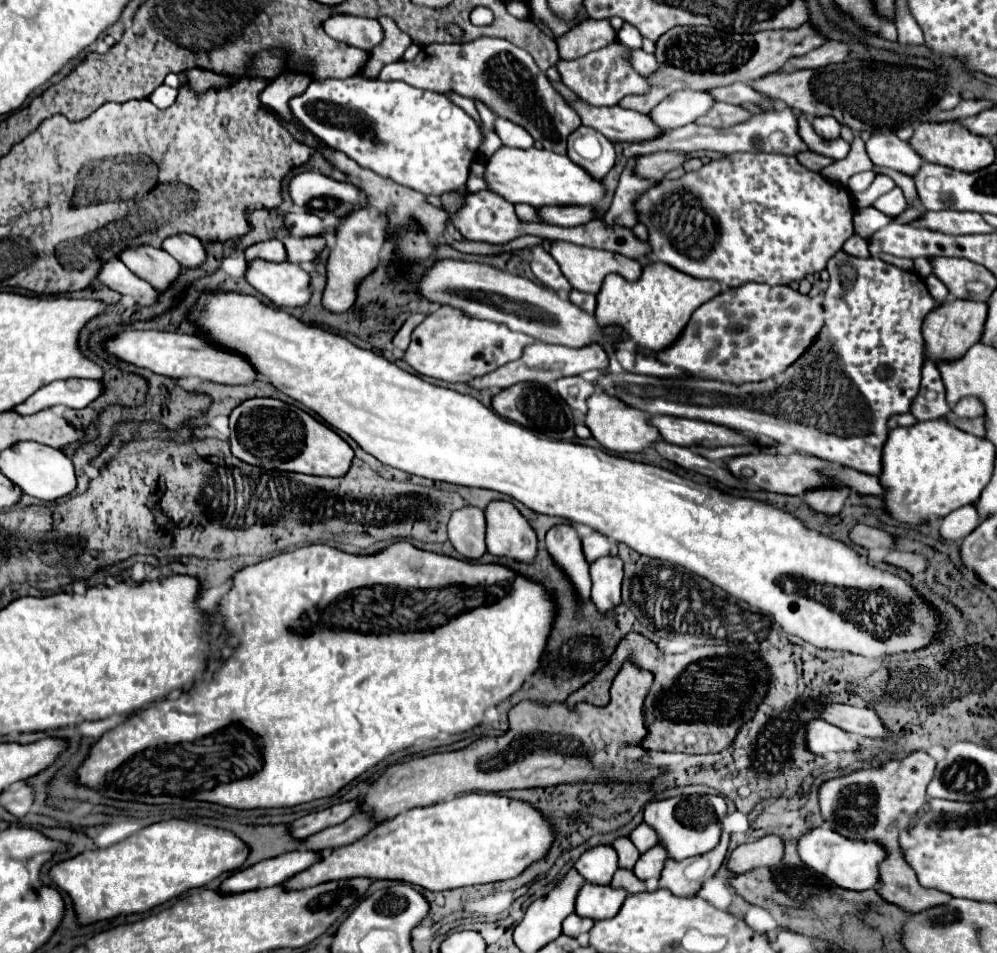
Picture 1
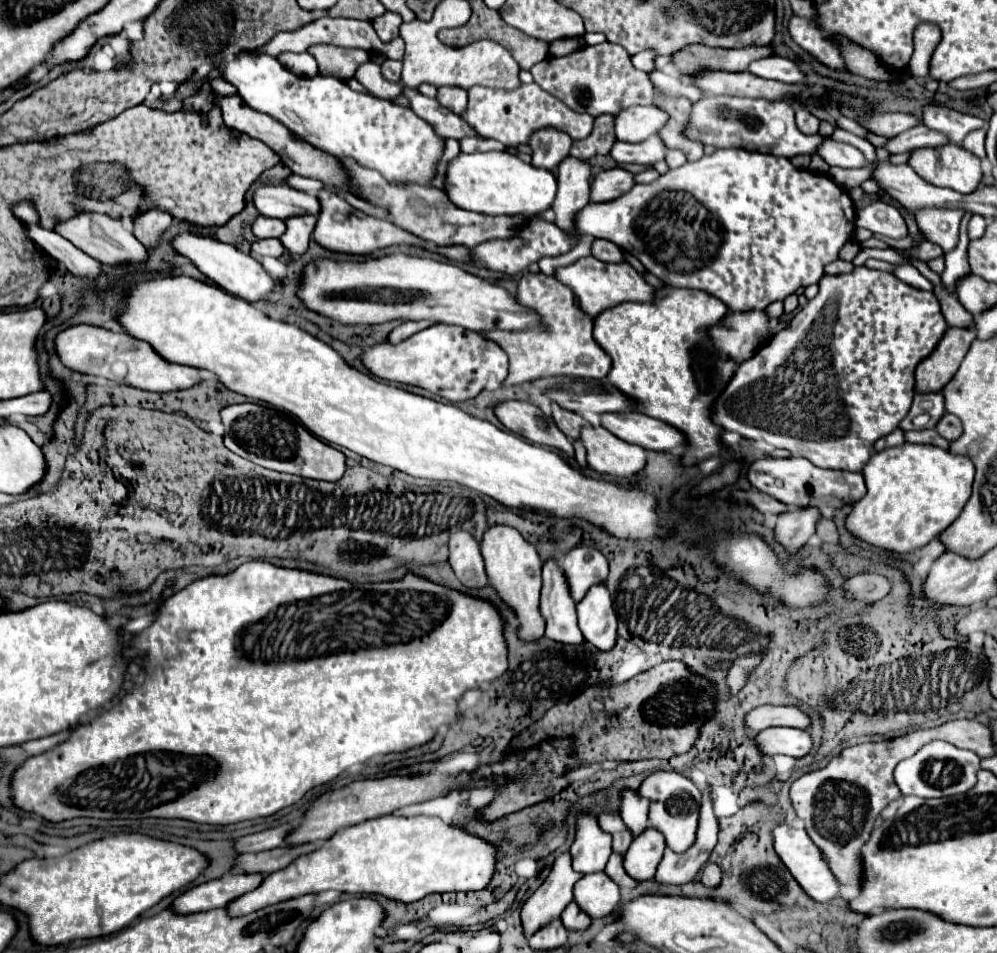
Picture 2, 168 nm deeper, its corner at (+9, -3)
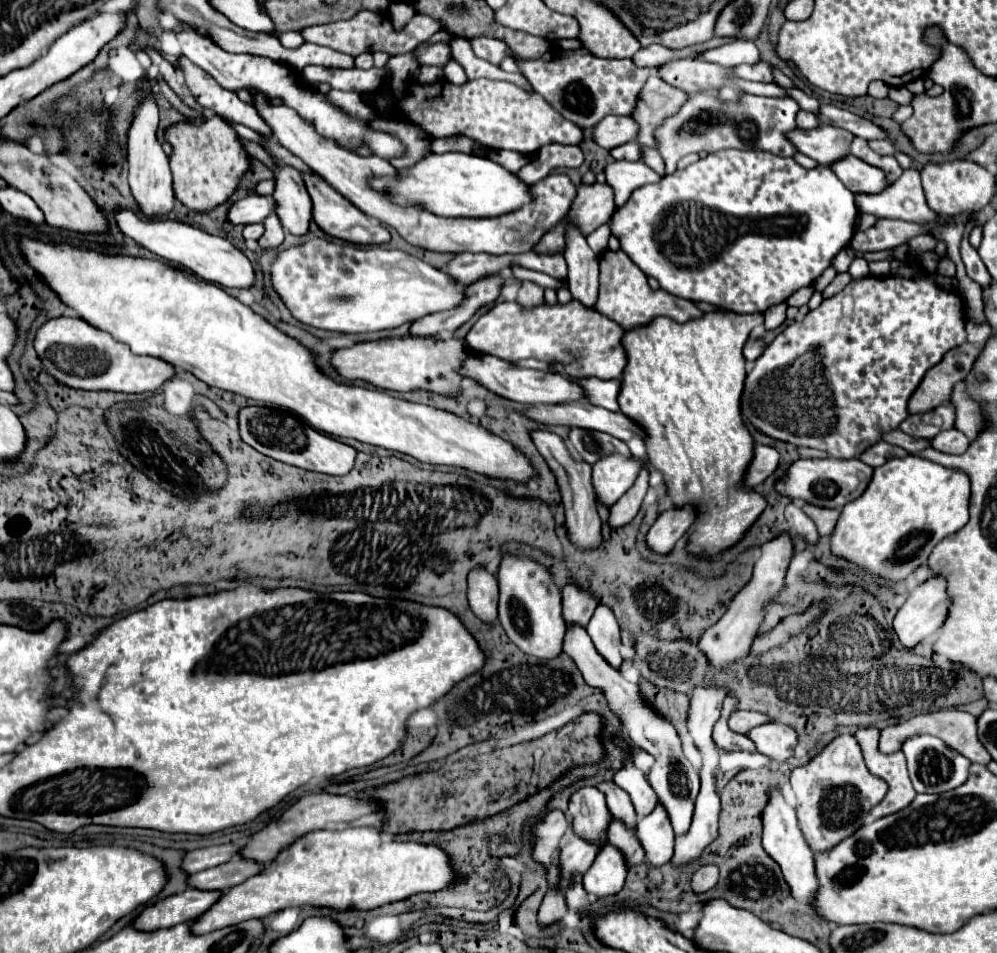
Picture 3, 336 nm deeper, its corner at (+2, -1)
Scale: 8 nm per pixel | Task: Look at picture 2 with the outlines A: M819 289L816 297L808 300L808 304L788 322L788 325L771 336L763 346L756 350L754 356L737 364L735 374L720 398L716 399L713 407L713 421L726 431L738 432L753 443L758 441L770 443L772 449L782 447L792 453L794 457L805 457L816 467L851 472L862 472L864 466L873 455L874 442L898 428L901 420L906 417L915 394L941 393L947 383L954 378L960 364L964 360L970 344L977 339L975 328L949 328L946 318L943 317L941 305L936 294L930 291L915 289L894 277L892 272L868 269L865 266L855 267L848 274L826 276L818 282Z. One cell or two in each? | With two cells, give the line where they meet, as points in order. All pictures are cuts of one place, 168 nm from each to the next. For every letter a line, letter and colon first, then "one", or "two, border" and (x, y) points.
A: two, border (949, 328), (930, 354), (915, 367), (913, 385), (915, 393)

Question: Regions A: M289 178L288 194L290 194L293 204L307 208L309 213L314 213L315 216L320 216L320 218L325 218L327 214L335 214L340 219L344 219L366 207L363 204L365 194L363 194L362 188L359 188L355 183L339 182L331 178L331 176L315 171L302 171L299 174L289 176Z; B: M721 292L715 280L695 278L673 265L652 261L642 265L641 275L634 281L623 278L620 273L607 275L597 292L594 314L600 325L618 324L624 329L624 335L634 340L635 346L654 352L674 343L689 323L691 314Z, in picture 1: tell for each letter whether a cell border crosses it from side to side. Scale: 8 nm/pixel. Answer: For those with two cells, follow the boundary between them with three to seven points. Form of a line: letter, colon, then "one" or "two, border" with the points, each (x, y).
A: one
B: one

